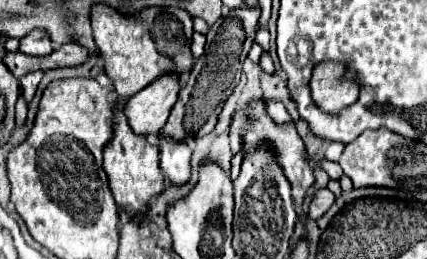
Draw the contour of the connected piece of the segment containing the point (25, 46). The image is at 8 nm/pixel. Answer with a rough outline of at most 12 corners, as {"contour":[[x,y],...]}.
{"contour":[[36,29],[20,39],[18,51],[34,57],[52,53],[48,35]]}

